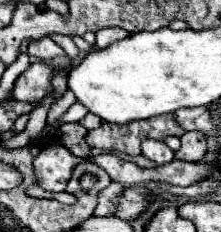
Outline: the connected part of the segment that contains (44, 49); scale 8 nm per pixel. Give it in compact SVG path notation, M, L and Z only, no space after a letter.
M48 36L40 38L40 40L32 40L28 46L28 54L36 56L40 60L54 60L58 56L66 56L66 52L56 42L52 42L52 38L48 38Z

